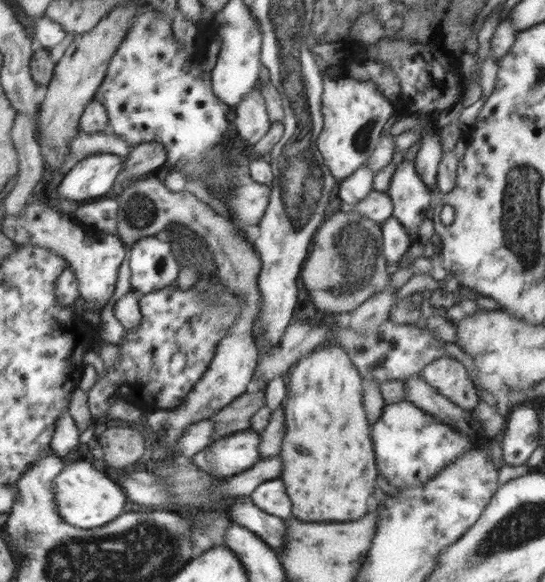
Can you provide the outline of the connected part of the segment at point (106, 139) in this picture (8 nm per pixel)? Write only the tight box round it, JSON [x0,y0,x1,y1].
[71,131,134,163]

